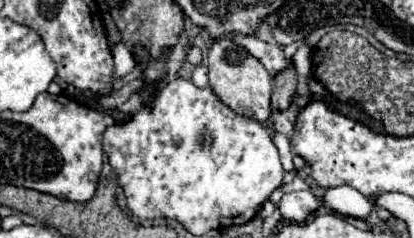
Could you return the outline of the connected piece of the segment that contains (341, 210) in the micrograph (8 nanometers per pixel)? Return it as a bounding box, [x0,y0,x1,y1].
[323,186,371,218]

